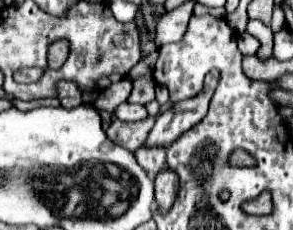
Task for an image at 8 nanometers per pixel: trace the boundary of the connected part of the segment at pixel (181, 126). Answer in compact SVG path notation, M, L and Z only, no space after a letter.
M210 71L206 75L204 89L196 97L180 101L172 109L160 113L156 117L156 125L152 127L144 147L170 147L182 133L198 125L208 113L208 105L216 91L218 81L220 81L220 75L212 75Z

